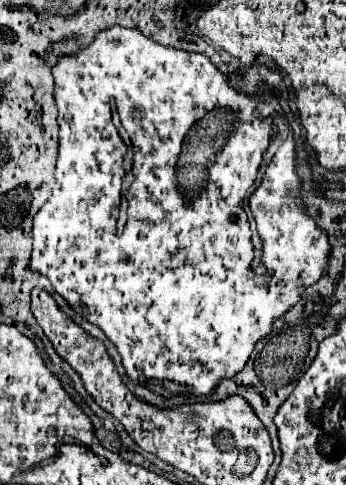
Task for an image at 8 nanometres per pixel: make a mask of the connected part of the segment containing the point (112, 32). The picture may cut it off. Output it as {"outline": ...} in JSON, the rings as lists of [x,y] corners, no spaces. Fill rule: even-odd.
{"outline":[[[118,25],[108,29],[108,31],[102,31],[96,37],[96,41],[90,47],[82,49],[78,55],[60,57],[56,67],[52,69],[52,75],[54,75],[54,99],[56,99],[56,105],[58,105],[58,111],[60,111],[60,117],[58,117],[58,123],[60,123],[60,153],[58,153],[58,163],[56,163],[56,185],[54,185],[52,197],[34,217],[34,231],[32,231],[34,251],[32,251],[30,267],[34,271],[46,275],[52,281],[52,287],[70,305],[76,307],[76,313],[84,315],[90,323],[98,325],[106,333],[106,337],[118,347],[118,351],[122,355],[122,365],[124,365],[130,379],[141,380],[142,373],[146,380],[156,380],[160,383],[174,381],[174,383],[180,383],[180,387],[184,387],[184,389],[192,387],[194,395],[200,395],[204,391],[206,391],[204,395],[208,395],[208,393],[214,391],[214,387],[224,377],[234,377],[238,371],[244,369],[246,361],[250,359],[250,355],[254,351],[256,341],[260,341],[262,337],[266,337],[272,331],[272,321],[276,317],[280,317],[282,313],[286,313],[292,305],[296,305],[302,291],[308,285],[316,283],[320,279],[322,271],[328,265],[328,255],[330,255],[328,237],[304,213],[304,205],[300,205],[300,181],[298,181],[296,163],[294,163],[294,139],[292,139],[288,125],[284,125],[284,119],[280,117],[278,97],[274,97],[268,91],[268,87],[264,89],[264,99],[250,97],[250,95],[244,95],[244,93],[236,93],[230,87],[228,79],[210,63],[208,57],[204,57],[200,53],[188,53],[188,51],[178,51],[178,49],[172,49],[172,47],[162,47],[162,45],[154,43],[152,39],[144,37],[138,29],[124,29],[124,27],[118,27]],[[178,73],[184,75],[184,77],[194,75],[196,83],[188,83],[188,87],[184,83],[184,87],[182,87],[182,79],[178,79]],[[200,93],[202,93],[204,113],[206,113],[206,109],[208,111],[210,109],[232,109],[232,113],[236,113],[236,121],[232,121],[232,135],[228,135],[228,145],[224,145],[224,149],[220,149],[220,157],[216,157],[216,161],[212,161],[210,171],[202,177],[198,177],[194,173],[196,159],[194,159],[194,155],[190,155],[190,149],[188,149],[188,141],[192,139],[192,137],[188,137],[188,133],[190,133],[192,125],[196,125],[196,121],[200,121],[198,115],[202,113],[198,109]],[[110,99],[116,101],[120,121],[122,121],[124,129],[128,131],[130,143],[132,143],[132,175],[134,175],[134,181],[130,183],[128,189],[122,189],[122,175],[124,175],[122,157],[124,157],[124,153],[122,153],[122,139],[120,139],[116,127],[112,125]],[[248,195],[256,195],[254,219],[256,219],[258,235],[260,235],[262,247],[264,247],[258,263],[254,263],[256,251],[254,251],[254,245],[252,245],[252,239],[250,239],[252,229],[250,229],[248,215],[246,215],[246,197]],[[122,197],[128,201],[128,223],[126,223],[122,235],[116,235],[116,219],[118,219],[118,209],[120,209]]]}

